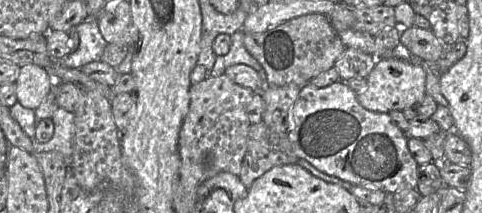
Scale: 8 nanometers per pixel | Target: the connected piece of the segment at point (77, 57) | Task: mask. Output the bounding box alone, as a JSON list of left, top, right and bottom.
[60,17,107,69]

